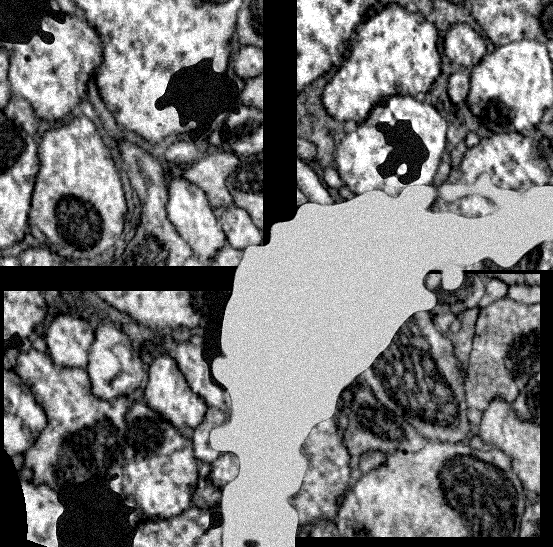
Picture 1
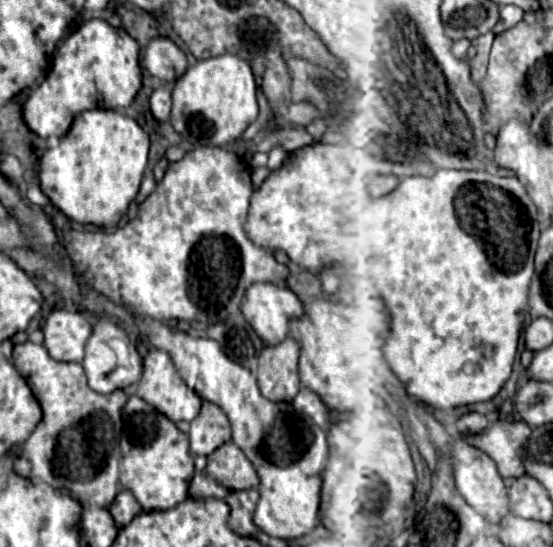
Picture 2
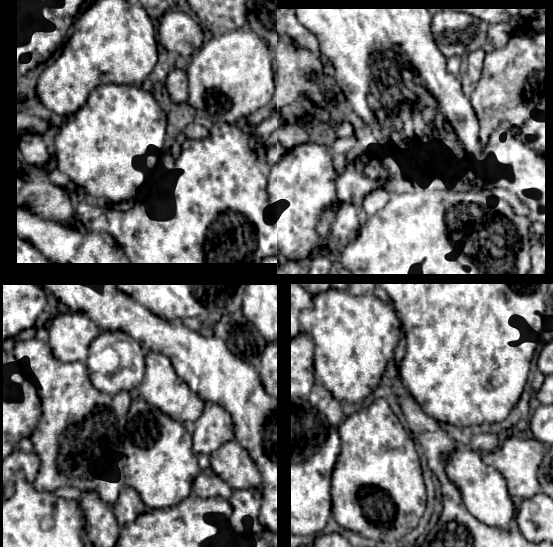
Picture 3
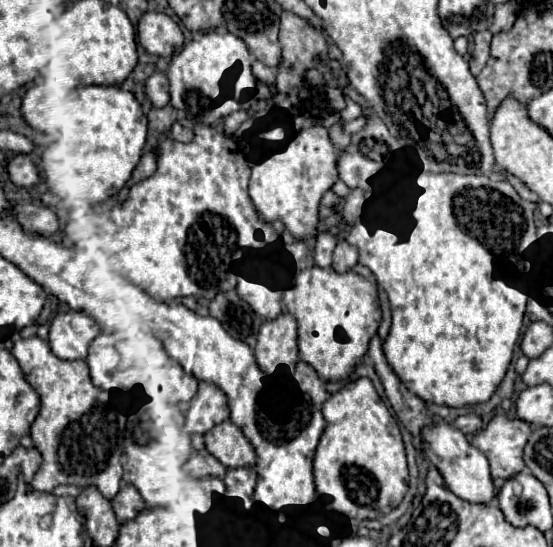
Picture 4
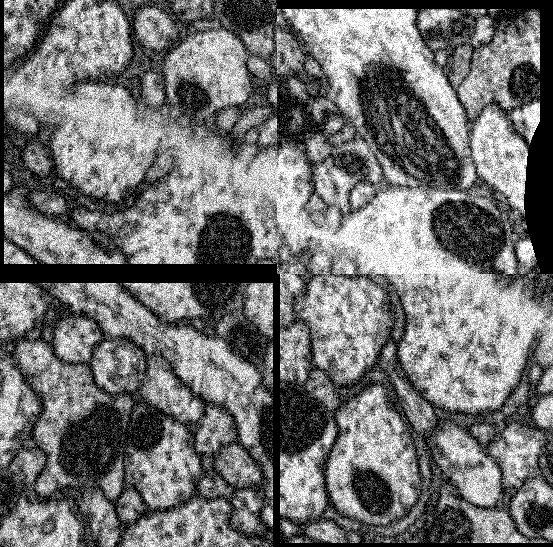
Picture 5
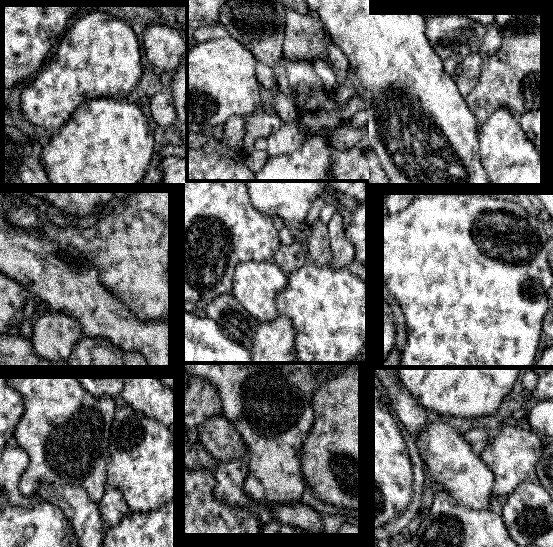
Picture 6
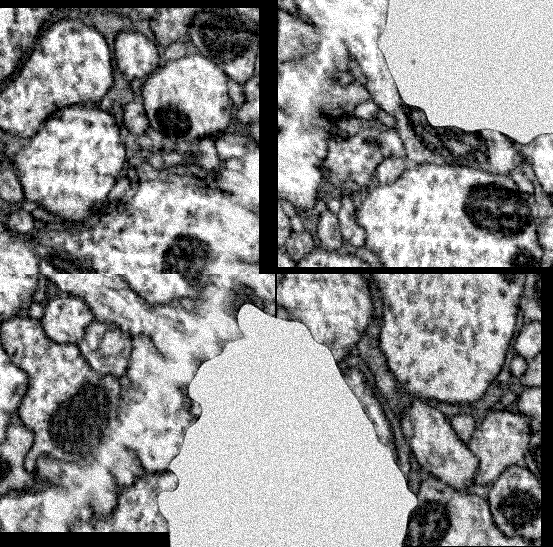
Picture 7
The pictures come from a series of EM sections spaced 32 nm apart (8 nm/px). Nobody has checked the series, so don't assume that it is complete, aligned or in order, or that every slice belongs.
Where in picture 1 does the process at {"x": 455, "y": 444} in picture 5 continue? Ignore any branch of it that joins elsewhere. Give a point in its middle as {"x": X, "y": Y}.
{"x": 188, "y": 208}

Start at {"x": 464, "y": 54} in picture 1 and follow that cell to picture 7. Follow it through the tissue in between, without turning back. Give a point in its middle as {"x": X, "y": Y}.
{"x": 137, "y": 56}

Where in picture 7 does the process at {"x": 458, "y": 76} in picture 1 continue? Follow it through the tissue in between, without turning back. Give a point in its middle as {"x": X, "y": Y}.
{"x": 135, "y": 118}

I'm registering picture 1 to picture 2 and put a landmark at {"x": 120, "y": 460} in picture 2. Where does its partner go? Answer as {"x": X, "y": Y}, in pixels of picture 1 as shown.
{"x": 124, "y": 466}

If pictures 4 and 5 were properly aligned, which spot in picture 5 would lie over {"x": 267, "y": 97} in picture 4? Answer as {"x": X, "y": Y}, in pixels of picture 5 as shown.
{"x": 263, "y": 93}

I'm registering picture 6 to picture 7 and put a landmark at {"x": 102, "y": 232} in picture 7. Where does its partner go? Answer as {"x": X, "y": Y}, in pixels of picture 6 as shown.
{"x": 108, "y": 227}

